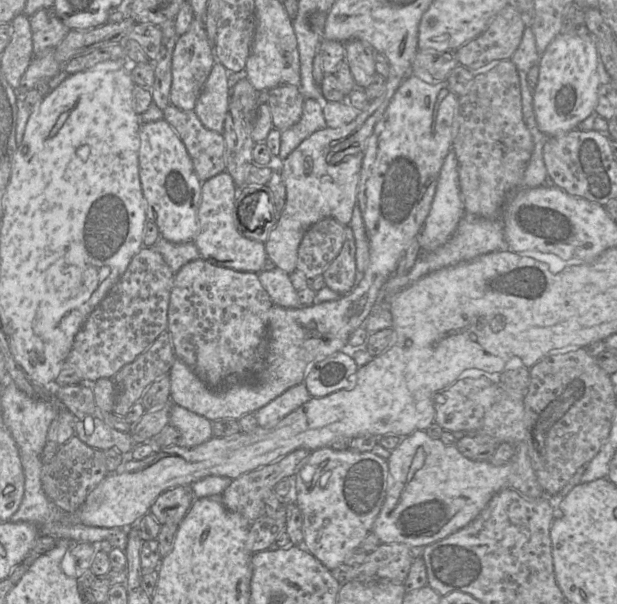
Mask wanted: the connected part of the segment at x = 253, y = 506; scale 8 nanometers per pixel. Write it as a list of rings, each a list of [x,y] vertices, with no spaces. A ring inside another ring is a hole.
[[[297,449],[281,459],[232,480],[221,494],[221,502],[232,512],[240,513],[251,524],[264,516],[264,500],[275,485],[295,475],[297,465],[312,452]]]

